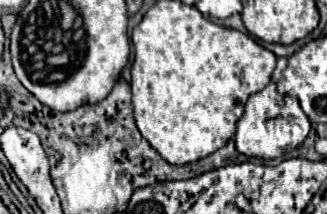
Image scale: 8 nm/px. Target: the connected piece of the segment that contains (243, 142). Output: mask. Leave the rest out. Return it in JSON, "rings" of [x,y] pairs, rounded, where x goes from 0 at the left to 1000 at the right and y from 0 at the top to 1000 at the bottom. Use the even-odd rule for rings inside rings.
{"rings":[[[826,379],[801,425],[777,435],[746,509],[746,537],[722,575],[722,696],[752,734],[838,743],[887,696],[905,696],[948,621],[948,556],[924,519],[905,453],[856,444],[844,388]]]}

